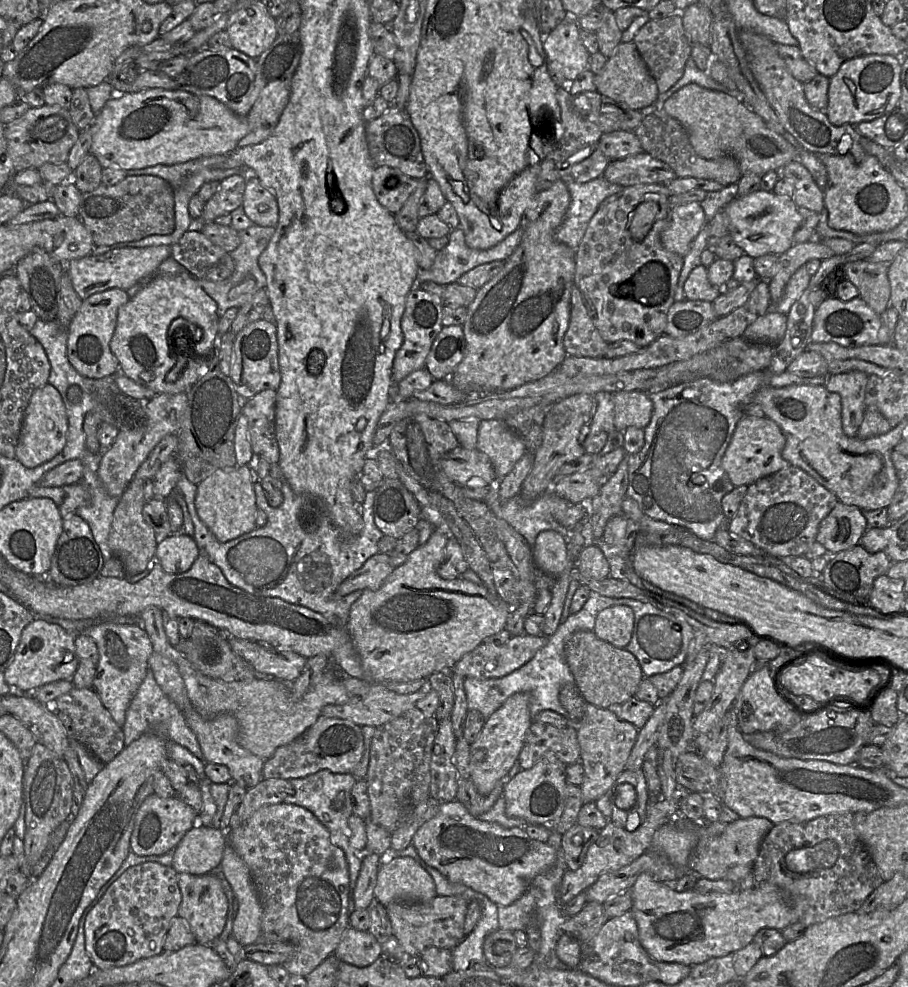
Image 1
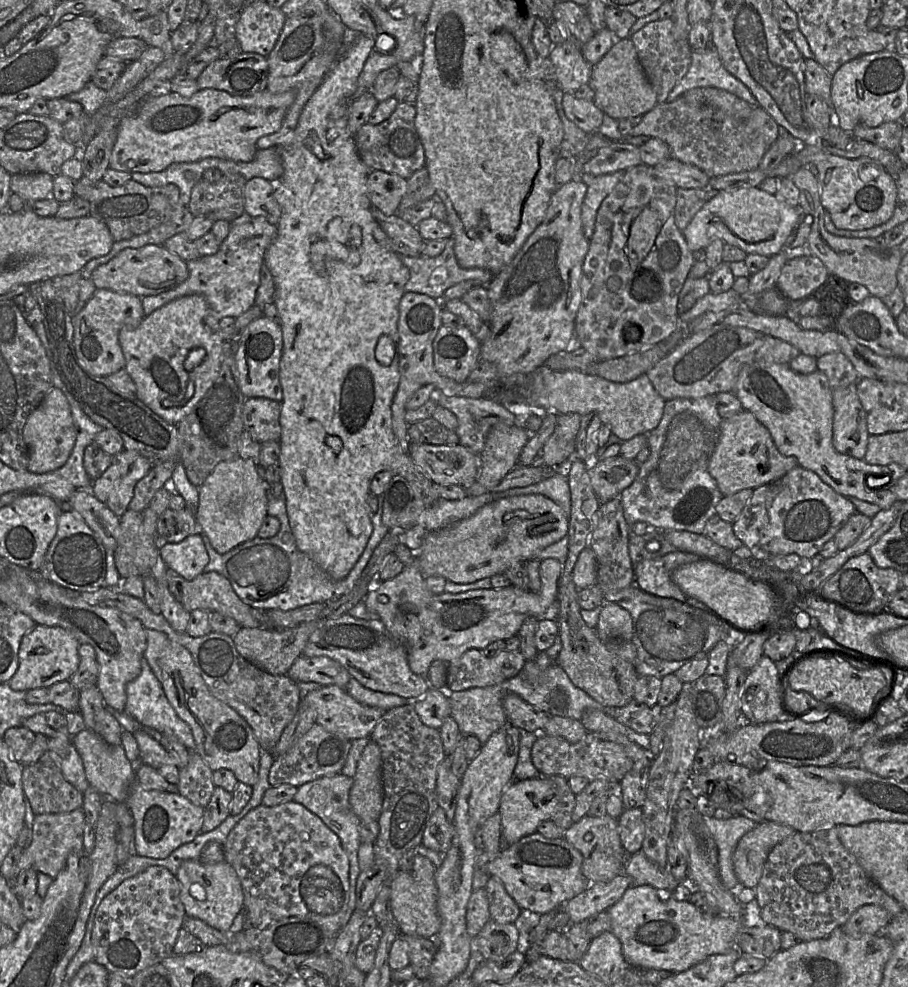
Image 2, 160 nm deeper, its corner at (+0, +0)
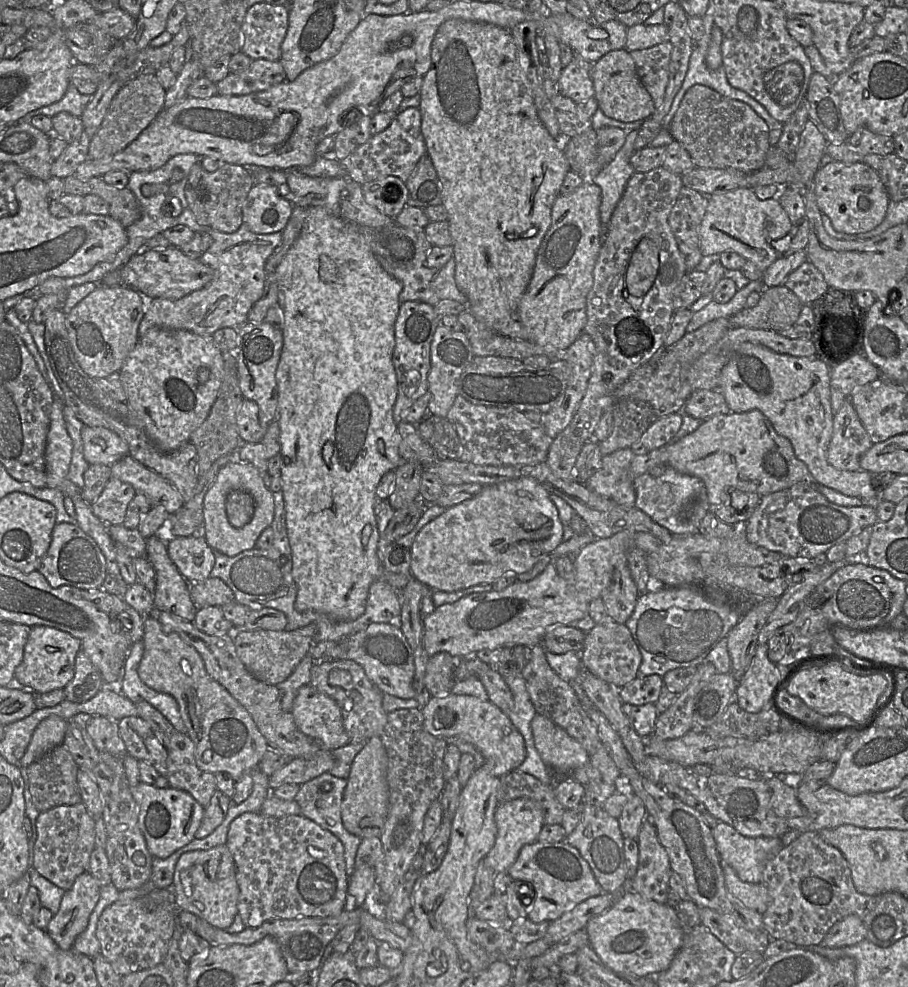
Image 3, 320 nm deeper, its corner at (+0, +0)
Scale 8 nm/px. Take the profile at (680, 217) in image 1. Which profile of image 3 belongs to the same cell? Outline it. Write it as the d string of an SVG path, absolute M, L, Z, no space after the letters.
M738 187L711 195L699 228L699 247L703 256L734 251L765 272L781 256L778 240L792 227L778 197L760 200L753 188Z

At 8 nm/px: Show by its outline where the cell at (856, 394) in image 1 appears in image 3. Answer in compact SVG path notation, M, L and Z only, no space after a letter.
M850 398L834 413L833 434L827 450L827 460L839 470L858 471L861 457L873 445Z

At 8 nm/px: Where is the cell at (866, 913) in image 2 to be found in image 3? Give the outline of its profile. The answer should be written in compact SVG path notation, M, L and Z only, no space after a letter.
M851 914L836 922L818 945L828 948L852 946L864 940L866 936L867 931L862 920Z

